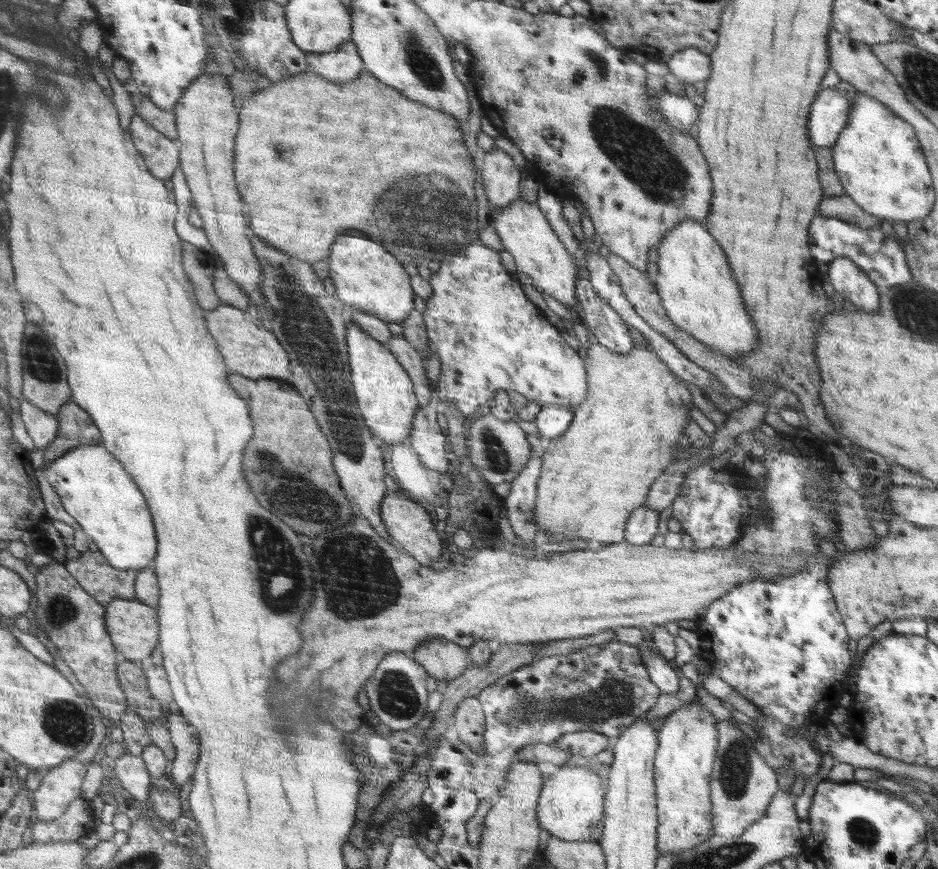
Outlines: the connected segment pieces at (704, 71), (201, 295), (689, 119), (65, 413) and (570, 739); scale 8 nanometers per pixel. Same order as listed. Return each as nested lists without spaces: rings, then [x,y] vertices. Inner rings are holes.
[[[693,47],[673,54],[673,57],[666,64],[674,78],[680,81],[685,80],[700,87],[710,77],[708,54],[704,54]]]
[[[183,241],[183,245],[184,267],[196,287],[200,305],[209,312],[217,310],[224,303],[215,287],[218,258],[191,242]]]
[[[667,90],[659,94],[657,106],[666,115],[668,123],[676,127],[678,131],[688,131],[694,122],[698,120],[698,109],[696,105],[688,98],[671,94]]]
[[[75,401],[68,402],[57,416],[60,419],[60,432],[58,438],[46,448],[46,464],[62,458],[74,448],[103,442],[102,431],[94,417]]]
[[[572,732],[560,736],[558,740],[554,740],[552,745],[558,745],[562,749],[572,750],[578,756],[596,756],[603,750],[608,748],[608,737],[599,732]]]

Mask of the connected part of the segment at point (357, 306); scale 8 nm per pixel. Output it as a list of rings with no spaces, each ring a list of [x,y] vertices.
[[[366,236],[338,238],[329,251],[329,277],[335,293],[348,308],[366,312],[388,322],[402,323],[415,310],[414,290],[408,272],[384,246]]]

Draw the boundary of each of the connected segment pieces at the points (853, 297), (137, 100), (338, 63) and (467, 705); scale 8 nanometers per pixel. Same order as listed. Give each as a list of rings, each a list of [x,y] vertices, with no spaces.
[[[846,257],[834,258],[825,275],[827,288],[842,300],[852,302],[868,314],[878,312],[880,294],[869,275],[864,274],[857,263]]]
[[[138,91],[132,93],[132,99],[135,111],[138,111],[142,117],[146,118],[158,130],[161,130],[162,134],[168,135],[171,139],[178,141],[180,133],[178,117],[175,111],[168,111],[168,109],[160,107],[148,96]]]
[[[352,39],[335,52],[306,53],[306,61],[310,72],[335,83],[353,81],[365,70]]]
[[[476,695],[464,698],[454,709],[453,727],[460,741],[468,744],[471,752],[484,753],[485,714]]]

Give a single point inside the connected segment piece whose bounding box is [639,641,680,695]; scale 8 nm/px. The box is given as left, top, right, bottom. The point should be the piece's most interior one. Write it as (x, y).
(661, 673)

